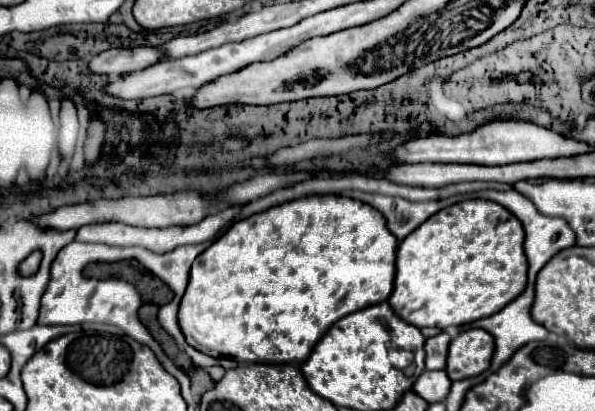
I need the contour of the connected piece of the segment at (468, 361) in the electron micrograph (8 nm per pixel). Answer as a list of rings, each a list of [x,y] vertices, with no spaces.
[[[465,330],[461,332],[449,346],[447,356],[447,374],[451,380],[463,380],[471,376],[479,376],[489,368],[493,354],[493,336],[485,330]]]

